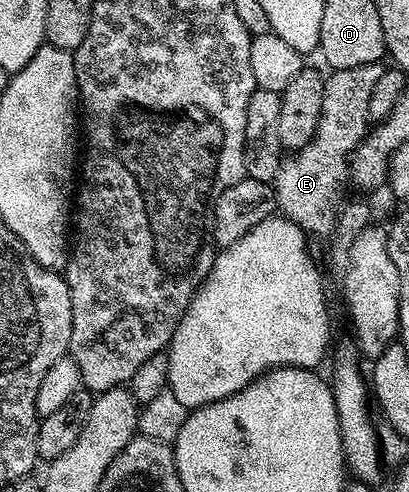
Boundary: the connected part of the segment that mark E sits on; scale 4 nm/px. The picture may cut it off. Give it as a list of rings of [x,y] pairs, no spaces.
[[[372,63],[359,65],[355,69],[333,71],[325,81],[325,112],[321,114],[315,137],[306,147],[290,154],[282,162],[275,180],[277,206],[280,214],[292,223],[299,224],[306,236],[326,235],[329,237],[333,234],[333,227],[337,224],[337,212],[341,210],[343,202],[341,194],[345,191],[345,182],[348,184],[351,179],[351,156],[357,150],[357,146],[363,142],[367,128],[370,126],[367,105],[371,101],[371,92],[374,91],[375,81],[379,81],[382,70],[381,63]]]

